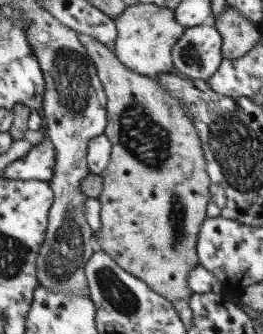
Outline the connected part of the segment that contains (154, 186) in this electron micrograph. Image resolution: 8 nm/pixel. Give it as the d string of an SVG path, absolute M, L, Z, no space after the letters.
M83 33L78 35L103 87L107 117L103 134L111 145L108 163L104 171L99 173L102 180L102 189L97 197L100 205L100 229L93 233L93 246L166 301L172 303L177 299L186 299L188 303L191 293L186 287L186 276L197 264L196 237L210 202L209 177L191 117L179 99L171 97L159 86L155 76L134 73L95 37Z

